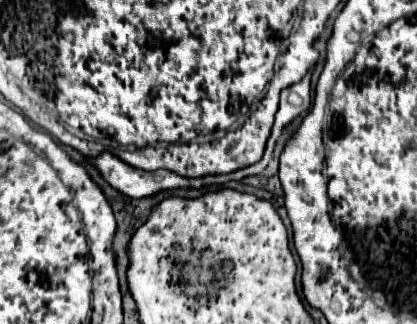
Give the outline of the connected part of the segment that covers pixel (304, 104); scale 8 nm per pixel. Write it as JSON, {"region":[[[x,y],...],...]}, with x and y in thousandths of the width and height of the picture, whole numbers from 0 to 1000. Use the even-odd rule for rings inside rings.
{"region":[[[743,219],[739,231],[705,256],[700,269],[681,275],[676,287],[676,312],[671,312],[671,336],[662,349],[662,373],[657,373],[657,392],[652,392],[652,417],[647,417],[647,435],[643,435],[643,466],[657,460],[662,448],[662,429],[671,423],[676,398],[705,373],[724,343],[734,343],[743,330]]]}

